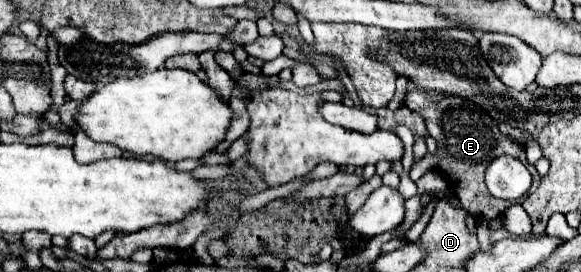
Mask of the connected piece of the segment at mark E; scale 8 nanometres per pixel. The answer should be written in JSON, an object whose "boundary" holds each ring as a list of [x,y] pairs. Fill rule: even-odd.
{"boundary":[[[412,89],[412,91],[406,93],[404,105],[424,117],[428,135],[434,137],[436,143],[438,143],[436,153],[428,153],[428,155],[424,155],[420,161],[416,161],[412,165],[410,179],[418,181],[426,171],[438,171],[438,173],[442,173],[446,177],[450,189],[456,193],[460,205],[476,219],[480,247],[488,247],[490,245],[488,223],[494,217],[500,217],[510,205],[522,203],[524,199],[502,201],[502,199],[492,197],[488,193],[486,185],[484,185],[484,173],[486,173],[488,165],[492,163],[492,159],[496,159],[500,155],[512,155],[512,157],[520,159],[528,167],[528,171],[532,171],[532,187],[538,187],[540,175],[534,169],[534,165],[530,165],[526,161],[524,147],[518,145],[518,143],[514,143],[510,137],[502,135],[500,129],[498,129],[498,125],[494,123],[494,119],[488,113],[484,113],[484,109],[480,109],[476,103],[472,103],[472,101],[468,101],[464,97],[438,95],[438,93],[428,93],[428,91]]]}

